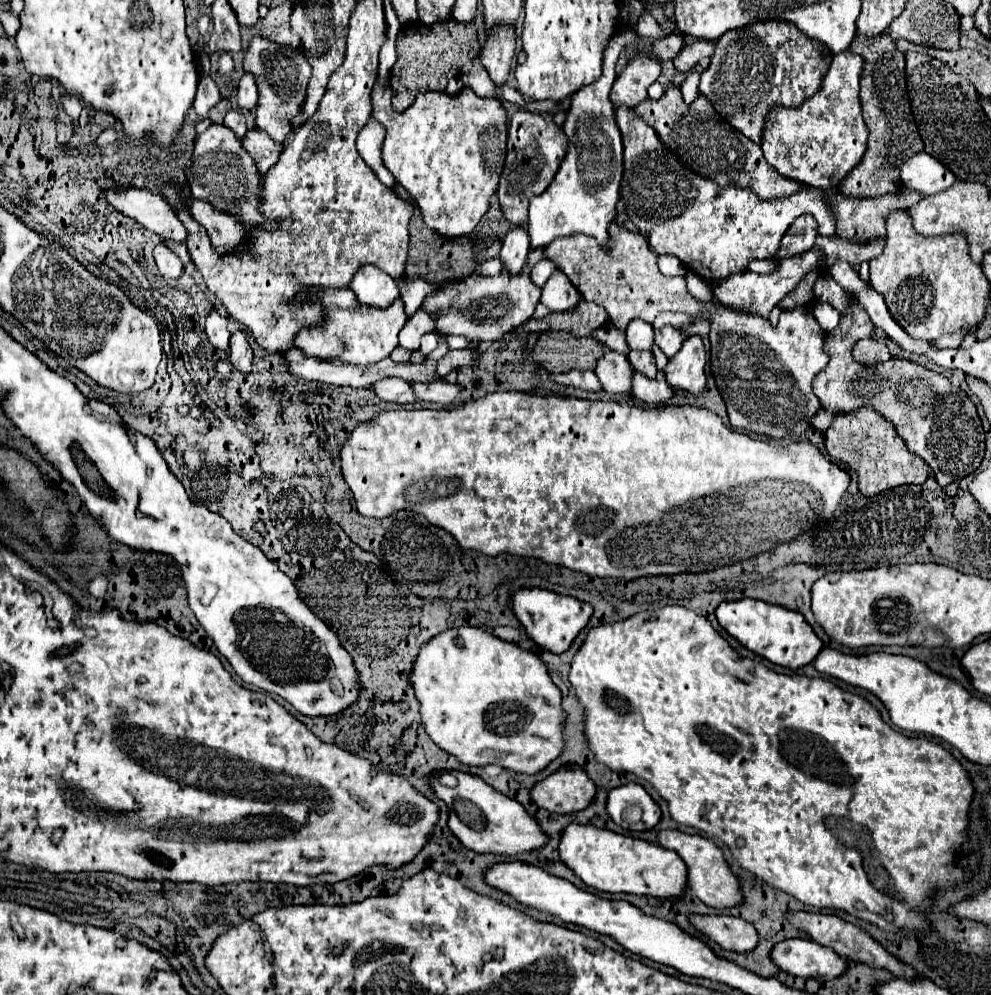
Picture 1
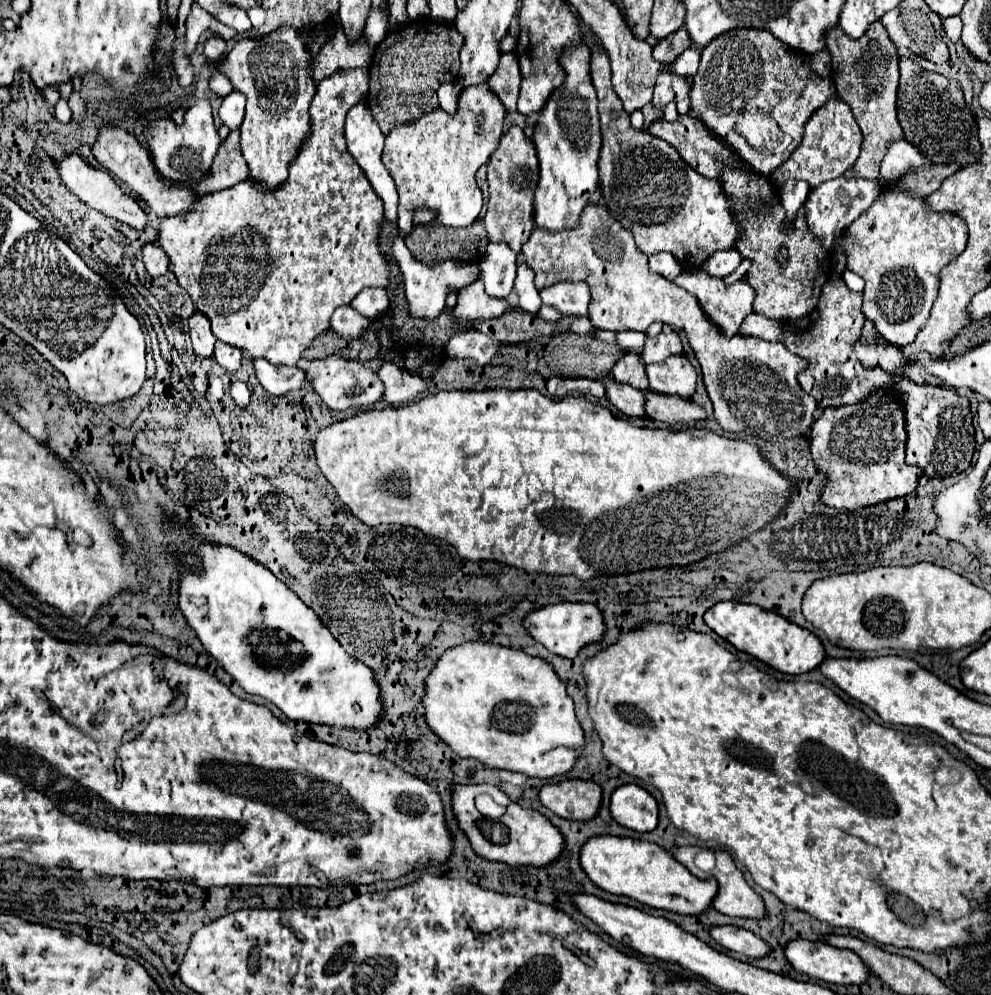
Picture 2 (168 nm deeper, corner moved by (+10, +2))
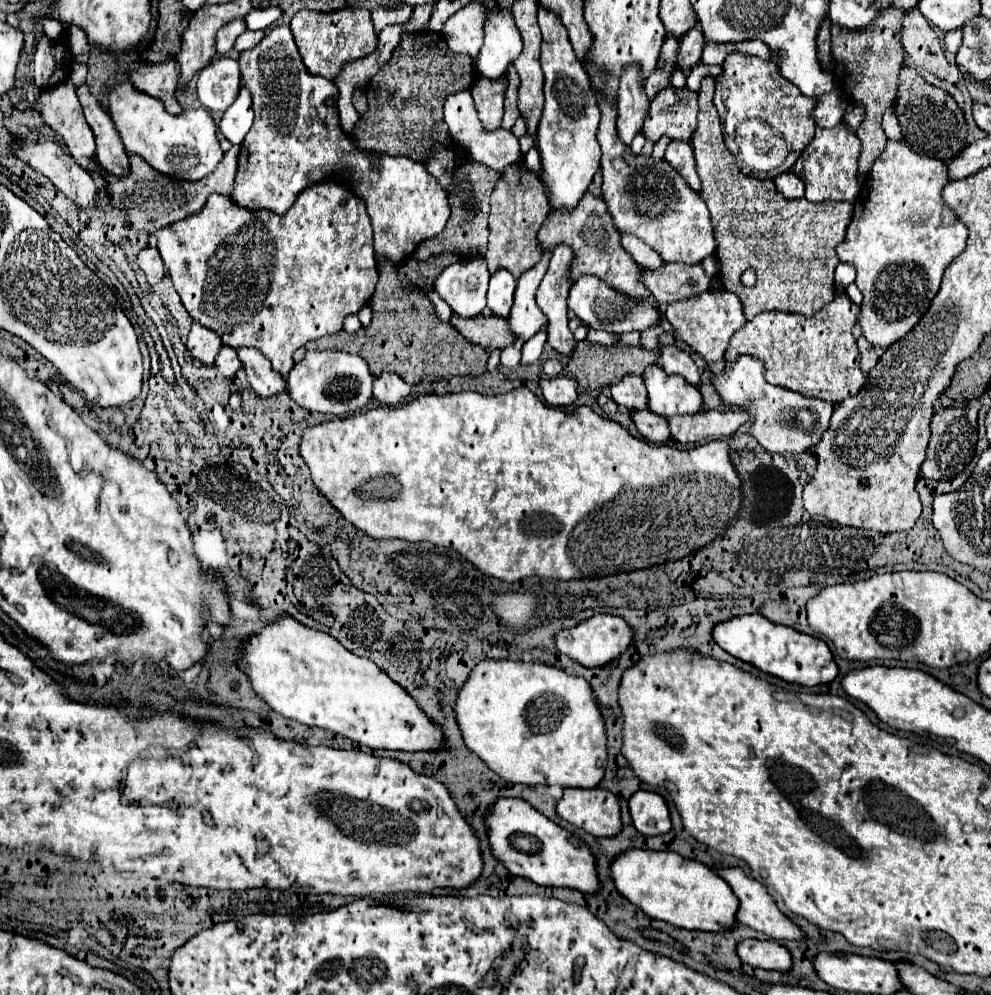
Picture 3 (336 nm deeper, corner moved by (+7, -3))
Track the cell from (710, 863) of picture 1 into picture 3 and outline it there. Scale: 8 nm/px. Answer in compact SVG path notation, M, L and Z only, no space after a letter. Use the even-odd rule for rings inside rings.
M722 867L720 869L720 877L732 887L736 897L740 899L740 909L738 909L738 917L736 917L740 925L748 925L748 927L752 927L752 929L756 929L760 933L766 933L768 937L772 937L776 941L780 941L780 939L802 941L806 937L804 931L778 909L776 901L770 897L766 887L760 885L756 879L748 879L742 869L738 869L738 867Z

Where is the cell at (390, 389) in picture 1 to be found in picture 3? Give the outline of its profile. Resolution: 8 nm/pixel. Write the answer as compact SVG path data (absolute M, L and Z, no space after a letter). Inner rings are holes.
M306 351L304 359L290 369L286 377L286 391L292 397L292 401L296 401L304 409L332 413L332 415L350 415L350 413L362 411L372 399L372 381L374 377L368 371L368 365L362 357L344 353L344 351Z

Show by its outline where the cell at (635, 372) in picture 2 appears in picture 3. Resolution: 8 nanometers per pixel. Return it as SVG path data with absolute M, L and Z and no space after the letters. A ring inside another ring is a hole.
M624 377L620 383L612 385L612 399L620 405L626 407L628 411L638 411L646 409L646 389L642 383L642 377Z

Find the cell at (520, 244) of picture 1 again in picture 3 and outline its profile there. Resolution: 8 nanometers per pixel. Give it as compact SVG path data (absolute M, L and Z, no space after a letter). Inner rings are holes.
M502 269L496 275L492 275L488 289L488 307L492 309L494 315L508 317L514 303L514 289L516 289L516 279L508 271Z

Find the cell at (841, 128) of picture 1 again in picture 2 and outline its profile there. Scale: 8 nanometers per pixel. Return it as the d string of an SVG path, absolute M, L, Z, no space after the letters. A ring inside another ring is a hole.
M833 94L829 102L825 102L811 114L811 120L805 124L805 134L797 150L793 150L793 154L769 174L771 184L777 188L787 180L805 180L811 188L815 188L817 184L839 178L857 160L861 140L863 136L851 108L837 94Z

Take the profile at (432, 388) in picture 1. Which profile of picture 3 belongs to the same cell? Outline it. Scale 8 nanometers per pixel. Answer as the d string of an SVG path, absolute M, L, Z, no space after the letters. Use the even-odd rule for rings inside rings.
M384 371L380 377L374 379L374 385L372 385L372 395L380 401L380 403L386 403L386 405L400 405L408 399L410 395L410 385L404 383L396 373L390 373L390 371Z

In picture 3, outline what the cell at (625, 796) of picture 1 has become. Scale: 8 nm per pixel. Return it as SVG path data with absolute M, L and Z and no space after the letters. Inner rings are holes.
M638 791L630 797L630 815L642 835L668 833L672 827L668 805L662 795L652 791Z

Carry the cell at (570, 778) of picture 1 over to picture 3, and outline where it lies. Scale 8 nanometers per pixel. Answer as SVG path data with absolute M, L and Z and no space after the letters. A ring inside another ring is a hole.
M564 789L558 815L596 837L616 837L622 831L620 803L606 789Z

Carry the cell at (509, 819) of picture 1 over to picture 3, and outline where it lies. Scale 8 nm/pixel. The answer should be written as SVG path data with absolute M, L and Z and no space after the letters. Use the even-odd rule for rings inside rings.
M498 799L494 815L486 819L490 829L490 845L494 855L508 867L512 875L526 877L536 885L546 887L568 887L582 893L598 893L600 879L596 871L596 857L590 847L574 833L562 829L546 815L538 813L522 799ZM514 837L524 837L526 849L514 845Z

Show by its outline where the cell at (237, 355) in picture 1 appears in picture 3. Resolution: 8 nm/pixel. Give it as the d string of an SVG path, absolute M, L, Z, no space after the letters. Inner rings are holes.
M222 347L216 357L216 367L224 377L232 377L242 365L240 365L240 359L236 357L236 351L232 347Z

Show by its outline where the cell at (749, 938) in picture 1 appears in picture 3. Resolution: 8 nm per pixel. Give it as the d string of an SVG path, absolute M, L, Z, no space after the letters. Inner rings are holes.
M746 939L738 943L738 957L760 969L770 969L770 971L790 971L792 969L792 955L788 953L786 947L782 947L776 941L756 941L756 939Z

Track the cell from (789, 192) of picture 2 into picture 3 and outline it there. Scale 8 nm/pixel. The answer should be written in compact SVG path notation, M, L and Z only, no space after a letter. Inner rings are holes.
M784 173L784 175L778 175L774 179L778 191L784 195L784 197L804 197L804 183L794 175L794 173Z

